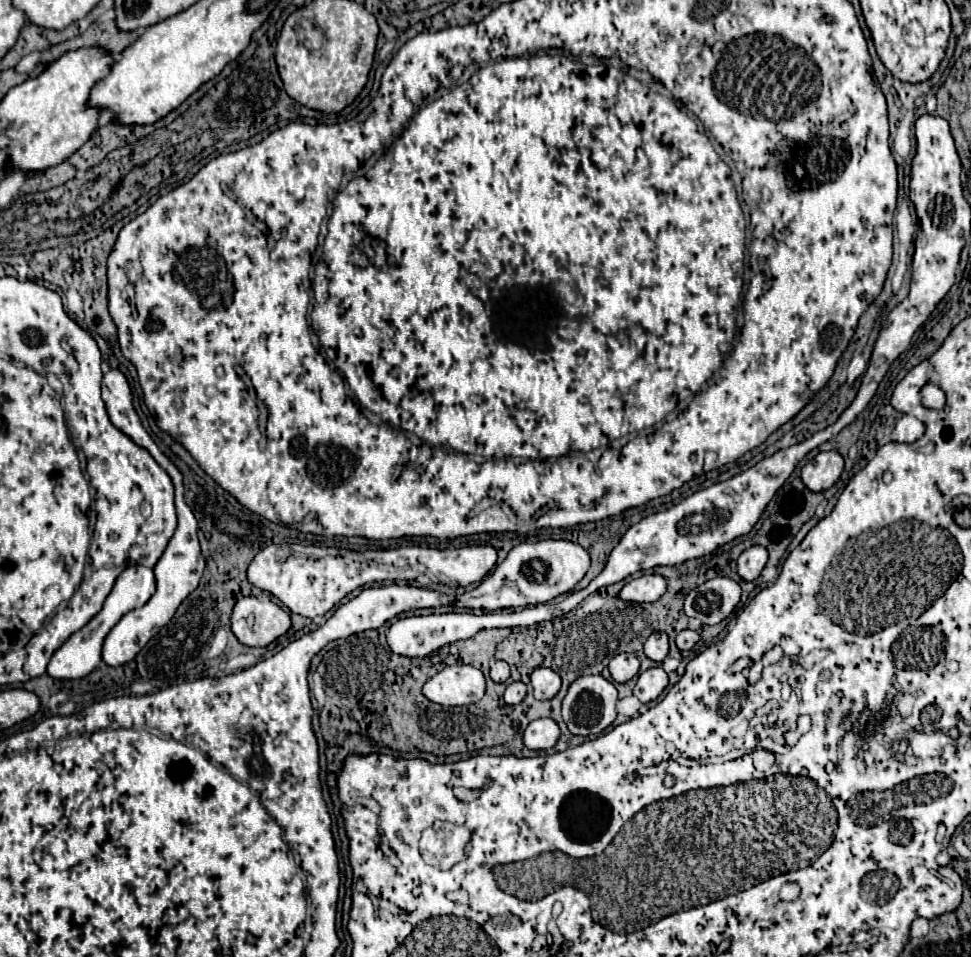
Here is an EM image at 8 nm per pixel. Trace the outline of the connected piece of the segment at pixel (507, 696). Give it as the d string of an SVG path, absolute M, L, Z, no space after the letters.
M514 681L514 683L508 683L506 691L504 691L504 701L508 705L518 705L522 703L522 699L526 697L526 691L528 687L522 683L522 681Z

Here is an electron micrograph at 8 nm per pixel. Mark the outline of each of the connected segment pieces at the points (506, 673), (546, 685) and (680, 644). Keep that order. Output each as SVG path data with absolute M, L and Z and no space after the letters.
M494 661L490 667L490 677L496 683L506 683L510 679L510 669L506 661Z
M544 667L532 671L530 685L534 687L534 697L538 701L548 701L548 699L556 697L556 693L560 691L558 673L554 673L552 669L544 669Z
M684 629L684 631L680 631L680 633L676 635L676 647L678 647L680 651L690 651L690 649L698 643L698 639L700 639L700 635L698 635L696 631Z

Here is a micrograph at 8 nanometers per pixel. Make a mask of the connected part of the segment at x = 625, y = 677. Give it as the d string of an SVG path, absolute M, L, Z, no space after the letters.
M622 653L622 655L616 655L612 661L610 661L610 675L616 683L626 683L630 681L632 677L638 675L638 669L640 669L640 661L634 657L634 655L628 655L628 653Z

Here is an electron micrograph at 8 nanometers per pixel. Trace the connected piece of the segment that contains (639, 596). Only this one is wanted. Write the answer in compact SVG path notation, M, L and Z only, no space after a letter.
M642 575L638 579L628 581L620 591L618 599L628 601L628 603L646 603L646 601L656 601L664 595L666 591L666 581L660 575Z

